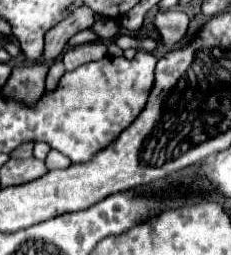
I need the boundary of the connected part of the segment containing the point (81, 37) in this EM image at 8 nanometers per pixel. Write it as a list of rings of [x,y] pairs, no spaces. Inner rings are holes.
[[[81,30],[75,36],[71,36],[71,40],[67,42],[67,48],[79,46],[79,44],[85,44],[85,42],[91,42],[91,40],[97,40],[97,36],[91,30]]]

